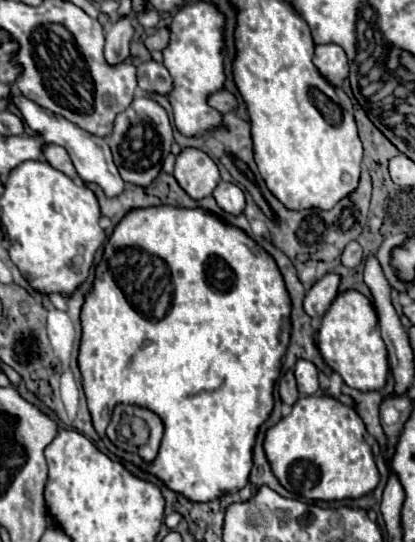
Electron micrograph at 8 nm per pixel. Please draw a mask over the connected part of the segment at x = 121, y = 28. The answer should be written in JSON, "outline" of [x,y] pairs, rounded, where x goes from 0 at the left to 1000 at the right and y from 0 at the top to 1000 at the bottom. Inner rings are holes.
{"outline":[[[311,30],[282,33],[253,63],[253,107],[263,118],[287,118],[311,103],[311,77],[325,63],[325,48]]]}

